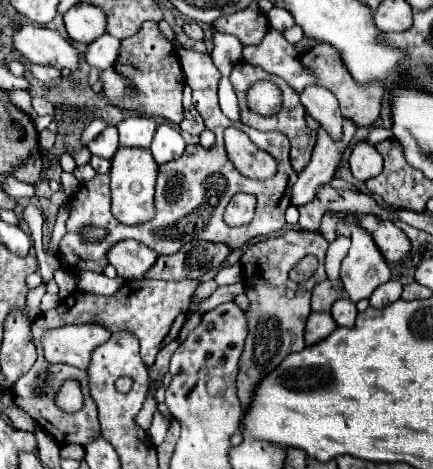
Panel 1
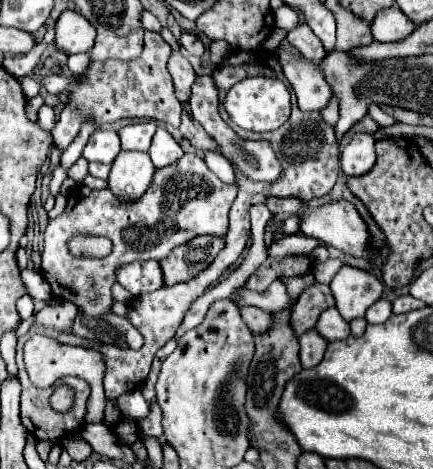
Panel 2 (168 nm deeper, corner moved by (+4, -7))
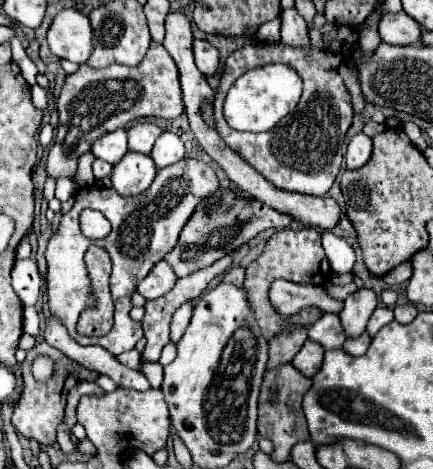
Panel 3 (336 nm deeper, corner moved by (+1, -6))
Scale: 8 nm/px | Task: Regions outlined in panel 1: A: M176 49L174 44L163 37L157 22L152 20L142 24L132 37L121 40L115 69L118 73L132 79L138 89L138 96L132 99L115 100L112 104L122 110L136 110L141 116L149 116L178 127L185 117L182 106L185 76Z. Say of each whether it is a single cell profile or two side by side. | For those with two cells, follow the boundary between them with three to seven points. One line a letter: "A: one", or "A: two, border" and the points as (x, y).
A: one

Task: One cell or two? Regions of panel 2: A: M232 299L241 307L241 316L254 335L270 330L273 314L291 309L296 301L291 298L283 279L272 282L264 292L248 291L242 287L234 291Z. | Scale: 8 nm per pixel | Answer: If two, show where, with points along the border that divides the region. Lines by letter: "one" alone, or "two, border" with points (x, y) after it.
A: two, border (240, 306), (244, 304), (253, 305), (272, 314)

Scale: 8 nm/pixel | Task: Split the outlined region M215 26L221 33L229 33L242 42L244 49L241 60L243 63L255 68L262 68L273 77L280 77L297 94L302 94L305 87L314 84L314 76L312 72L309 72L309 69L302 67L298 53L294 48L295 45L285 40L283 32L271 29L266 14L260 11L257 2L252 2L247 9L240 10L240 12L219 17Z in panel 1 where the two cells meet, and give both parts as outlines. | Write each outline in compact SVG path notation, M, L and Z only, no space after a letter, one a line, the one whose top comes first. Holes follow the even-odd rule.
M252 2L240 12L219 17L215 26L221 33L229 33L239 39L244 46L260 45L271 28L266 14L260 11L257 2Z
M270 28L267 37L256 46L244 46L241 60L245 64L262 68L273 77L286 81L297 94L314 84L314 76L302 67L295 45L284 38L284 33Z

